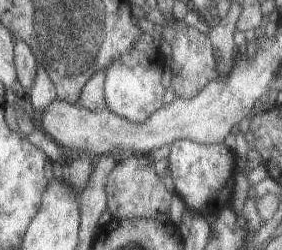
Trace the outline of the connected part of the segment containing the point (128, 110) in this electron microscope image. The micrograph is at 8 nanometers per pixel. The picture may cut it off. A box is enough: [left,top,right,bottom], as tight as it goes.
[106,31,168,123]

